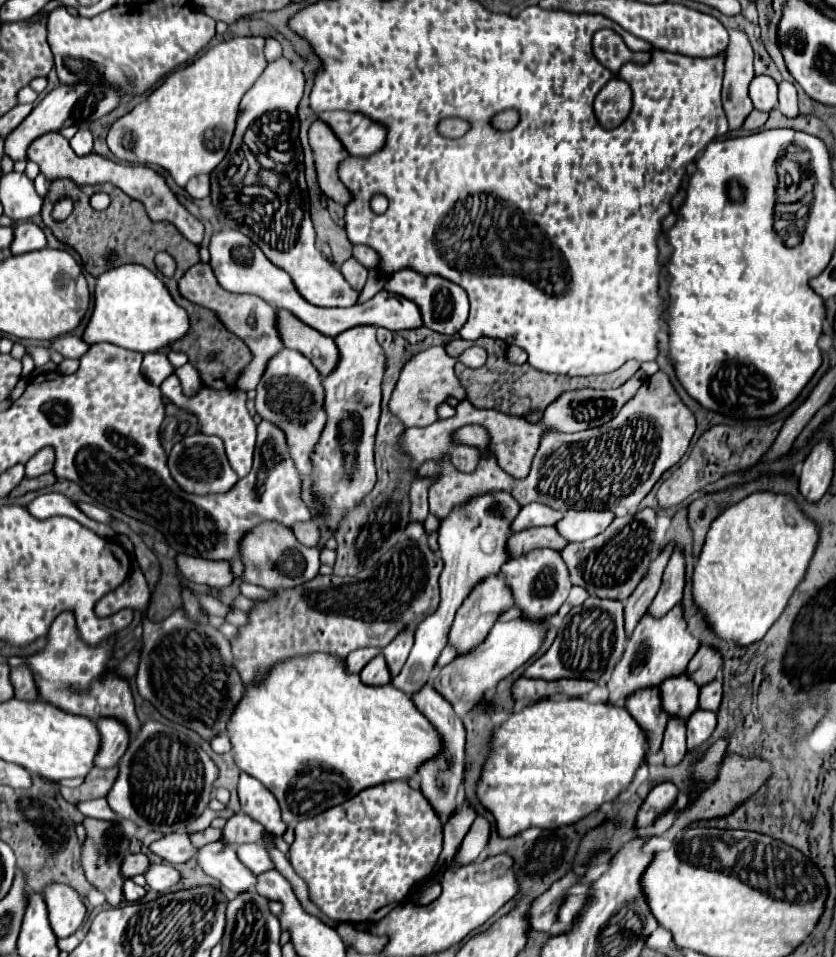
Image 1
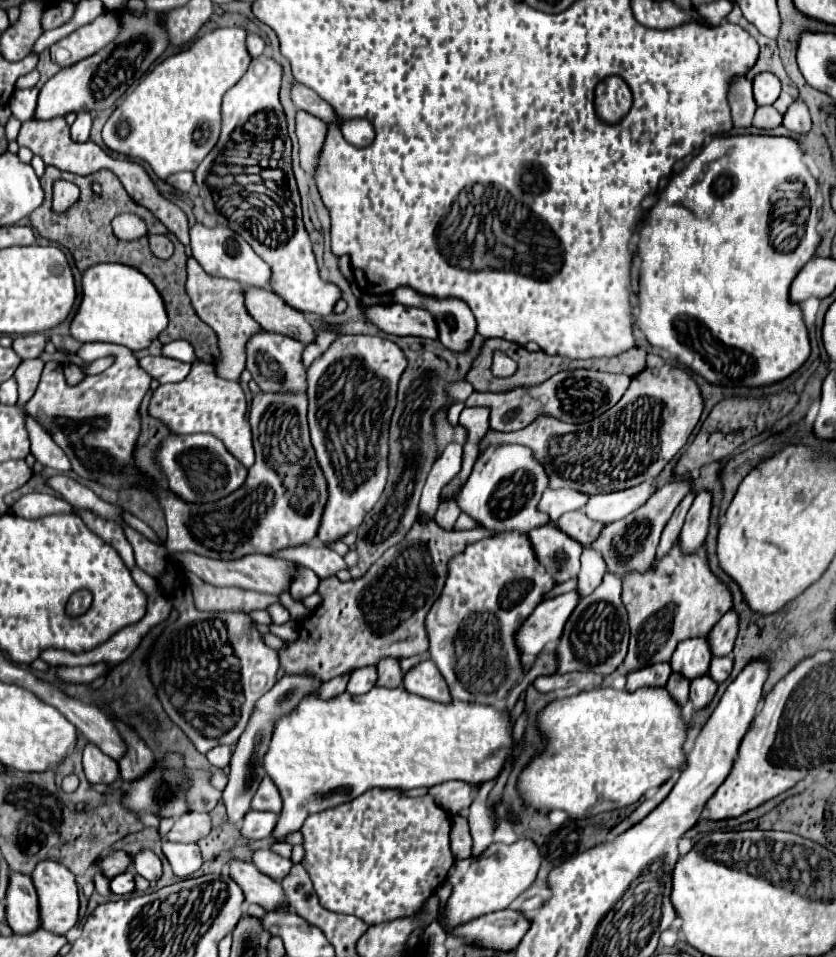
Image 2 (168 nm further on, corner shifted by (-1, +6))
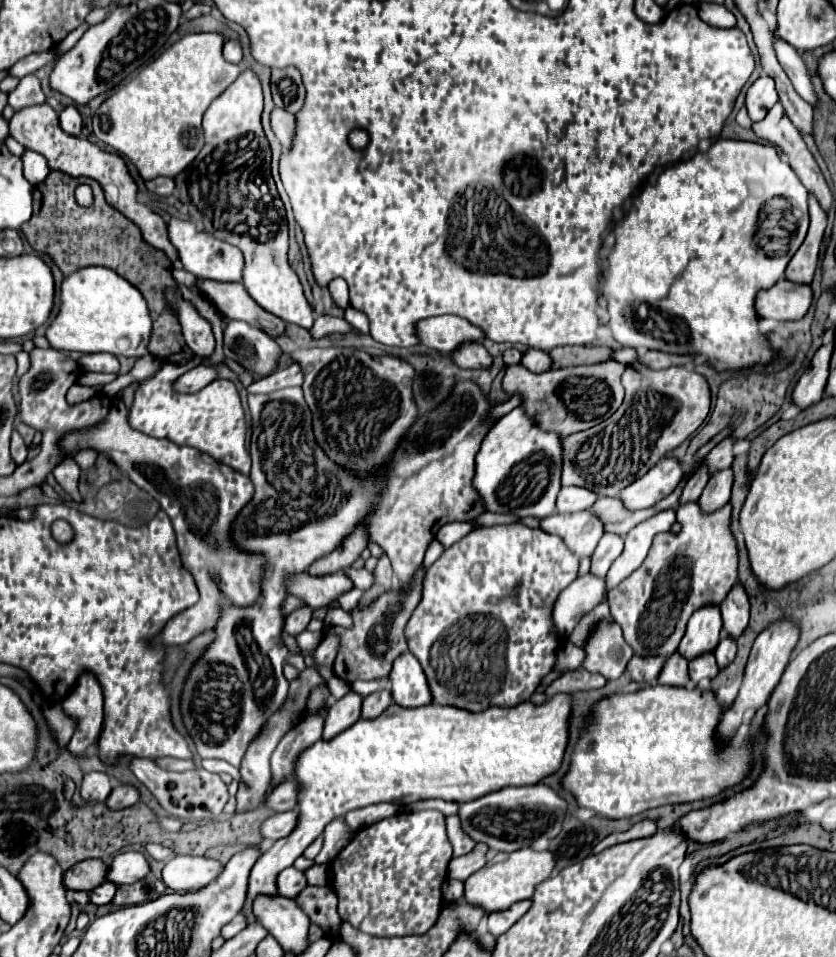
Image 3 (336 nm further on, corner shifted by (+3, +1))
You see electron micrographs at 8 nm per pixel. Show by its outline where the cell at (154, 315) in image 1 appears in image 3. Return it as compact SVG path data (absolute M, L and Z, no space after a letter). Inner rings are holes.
M87 266L63 280L59 288L59 312L45 330L45 338L55 350L107 352L133 358L147 354L149 336L151 318L145 298L135 286L105 266Z

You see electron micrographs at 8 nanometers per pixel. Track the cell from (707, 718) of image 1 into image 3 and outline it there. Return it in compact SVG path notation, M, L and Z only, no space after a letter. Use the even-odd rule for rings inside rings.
M713 652L701 654L701 658L693 658L693 662L689 662L689 676L693 682L707 682L707 678L711 680L713 676L717 676L717 672L719 666Z

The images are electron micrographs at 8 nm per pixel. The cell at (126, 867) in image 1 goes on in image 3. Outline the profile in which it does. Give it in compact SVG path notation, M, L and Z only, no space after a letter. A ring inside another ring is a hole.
M83 860L75 866L71 866L65 872L65 888L67 890L93 890L101 882L105 882L107 864L101 860Z

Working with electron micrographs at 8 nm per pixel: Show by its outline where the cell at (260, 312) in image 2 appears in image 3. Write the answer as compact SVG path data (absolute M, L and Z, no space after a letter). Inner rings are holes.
M199 278L195 282L195 288L203 292L229 320L243 320L269 336L279 336L285 330L285 322L257 306L257 302L237 282L215 282Z

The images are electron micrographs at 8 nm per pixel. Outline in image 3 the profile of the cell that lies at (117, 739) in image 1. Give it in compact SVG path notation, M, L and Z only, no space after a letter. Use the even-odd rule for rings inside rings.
M89 772L83 778L81 784L81 798L89 804L97 804L97 802L105 802L107 796L111 792L111 784L109 784L109 776L103 772Z

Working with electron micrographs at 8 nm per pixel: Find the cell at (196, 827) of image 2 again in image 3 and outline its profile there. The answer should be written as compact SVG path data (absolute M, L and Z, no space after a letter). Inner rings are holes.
M147 844L145 850L147 850L155 860L169 860L169 858L175 854L173 848L167 848L167 846L163 846L163 844Z

